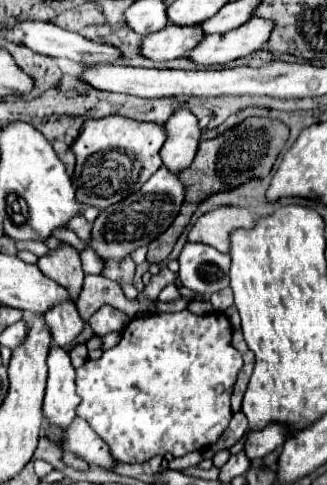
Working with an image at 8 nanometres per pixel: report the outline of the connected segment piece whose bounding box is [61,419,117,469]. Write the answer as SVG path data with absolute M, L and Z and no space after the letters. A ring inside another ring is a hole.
M75 419L63 437L65 437L65 441L61 443L63 451L73 451L93 467L101 467L101 469L115 467L117 461L113 461L109 447L101 441L97 433L91 431L91 427L83 419Z

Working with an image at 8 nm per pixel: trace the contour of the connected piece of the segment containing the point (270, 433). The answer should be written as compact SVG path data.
M273 423L273 425L267 425L261 431L249 433L247 439L245 439L243 451L245 451L245 455L247 455L249 461L263 459L267 453L271 453L275 447L279 447L285 439L287 439L285 427Z

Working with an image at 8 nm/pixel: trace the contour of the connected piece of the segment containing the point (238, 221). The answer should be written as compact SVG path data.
M219 207L197 219L195 227L189 231L191 243L205 243L221 253L229 253L229 235L235 229L253 229L255 217L241 207Z

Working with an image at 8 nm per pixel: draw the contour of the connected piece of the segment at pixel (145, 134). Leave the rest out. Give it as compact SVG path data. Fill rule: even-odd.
M121 115L85 119L81 135L71 145L77 157L73 185L77 189L79 203L105 209L123 199L123 187L125 197L139 191L143 183L161 167L159 149L165 139L167 131L159 123L141 123Z

